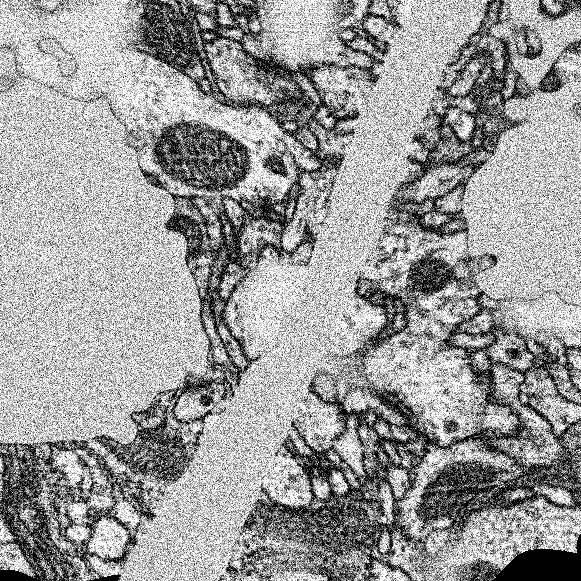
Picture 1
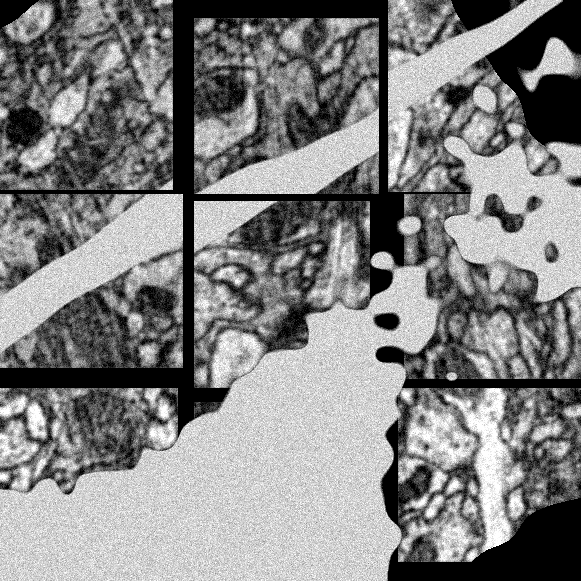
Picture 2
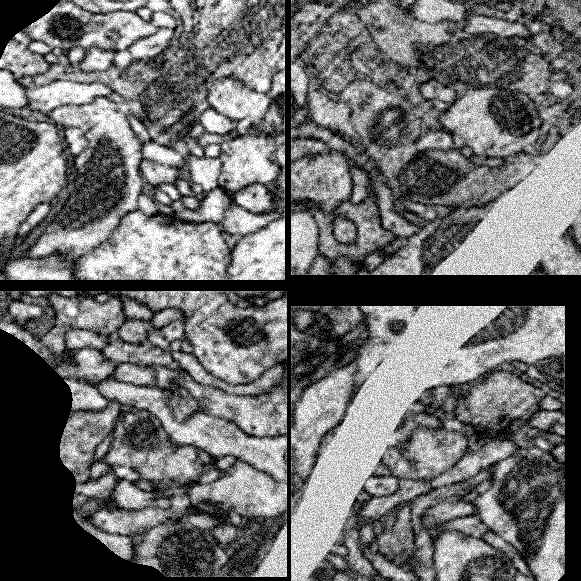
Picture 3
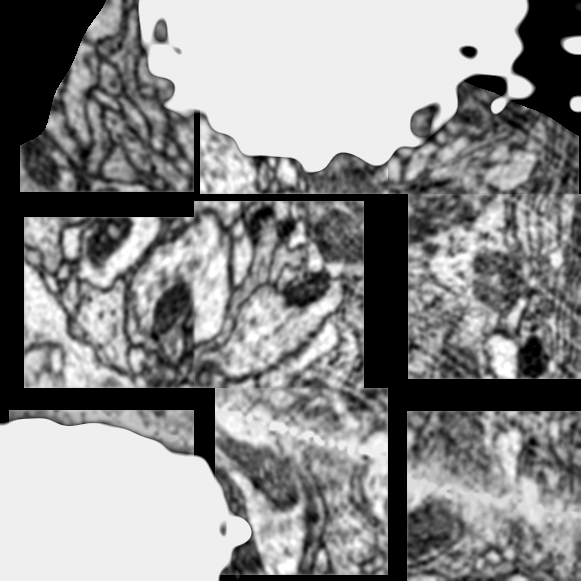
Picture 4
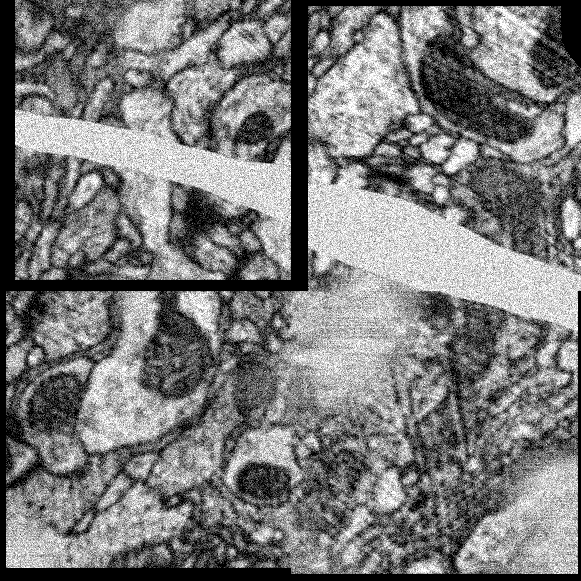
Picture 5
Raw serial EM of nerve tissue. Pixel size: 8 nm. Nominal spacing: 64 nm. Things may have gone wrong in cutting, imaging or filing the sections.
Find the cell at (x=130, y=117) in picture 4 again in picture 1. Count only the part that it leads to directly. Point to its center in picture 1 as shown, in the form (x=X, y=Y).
(x=510, y=349)

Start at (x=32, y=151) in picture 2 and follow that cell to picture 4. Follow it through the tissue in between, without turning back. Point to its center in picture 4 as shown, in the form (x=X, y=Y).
(x=503, y=350)

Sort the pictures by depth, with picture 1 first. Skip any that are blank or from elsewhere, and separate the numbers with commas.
1, 3, 5, 4, 2

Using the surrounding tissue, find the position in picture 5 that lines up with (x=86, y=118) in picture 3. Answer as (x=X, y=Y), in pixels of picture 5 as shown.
(x=539, y=131)

